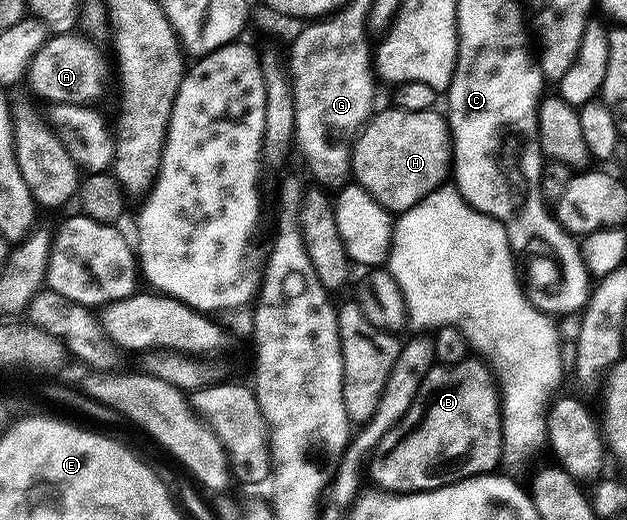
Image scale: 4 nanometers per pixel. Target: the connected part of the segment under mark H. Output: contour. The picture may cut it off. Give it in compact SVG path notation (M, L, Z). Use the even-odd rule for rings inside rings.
M392 106L386 108L386 112L378 111L352 141L351 176L390 214L400 214L446 183L453 146L449 121L437 110L404 112Z

